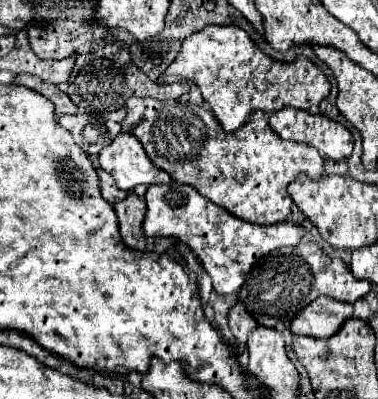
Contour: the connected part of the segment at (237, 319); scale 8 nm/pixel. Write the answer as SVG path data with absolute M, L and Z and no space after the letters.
M238 302L238 304L230 310L228 324L230 324L230 330L232 330L234 338L236 338L236 346L234 346L234 348L236 348L236 354L244 354L244 352L246 352L246 340L248 340L252 328L258 326L256 320L254 320L254 318L248 314L248 310Z

